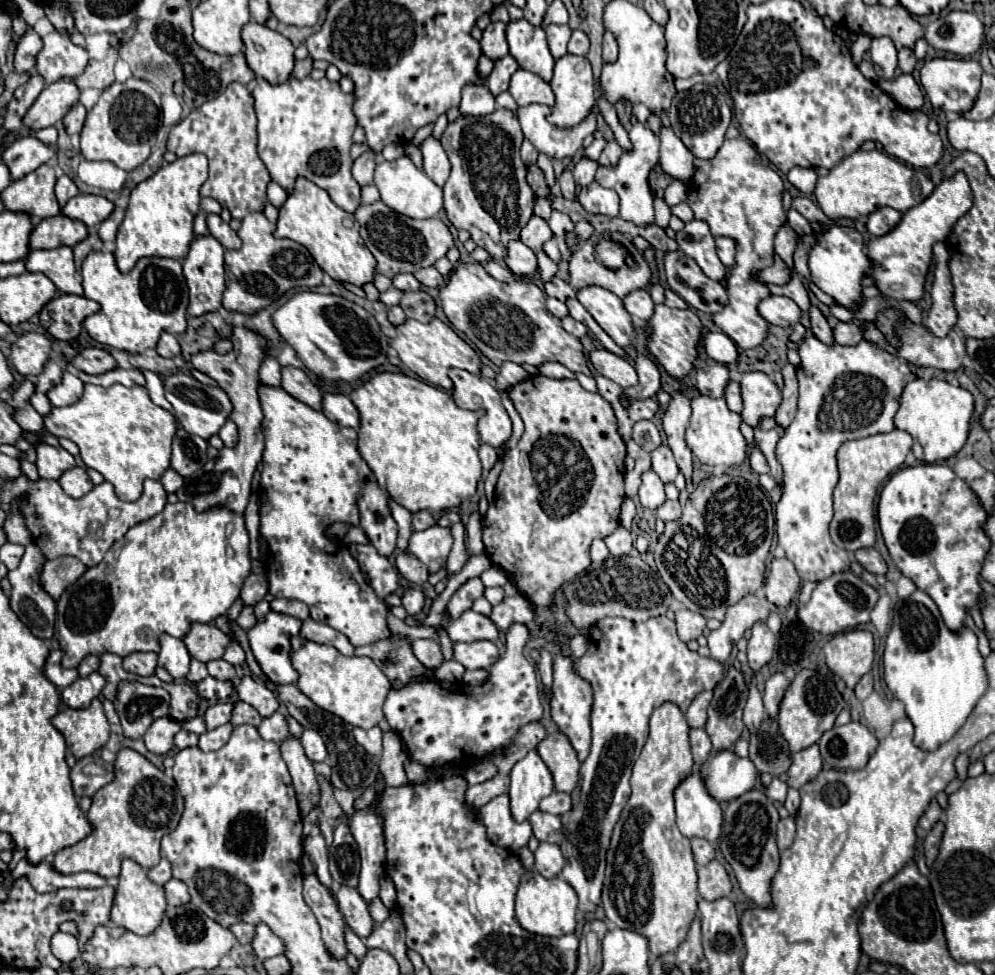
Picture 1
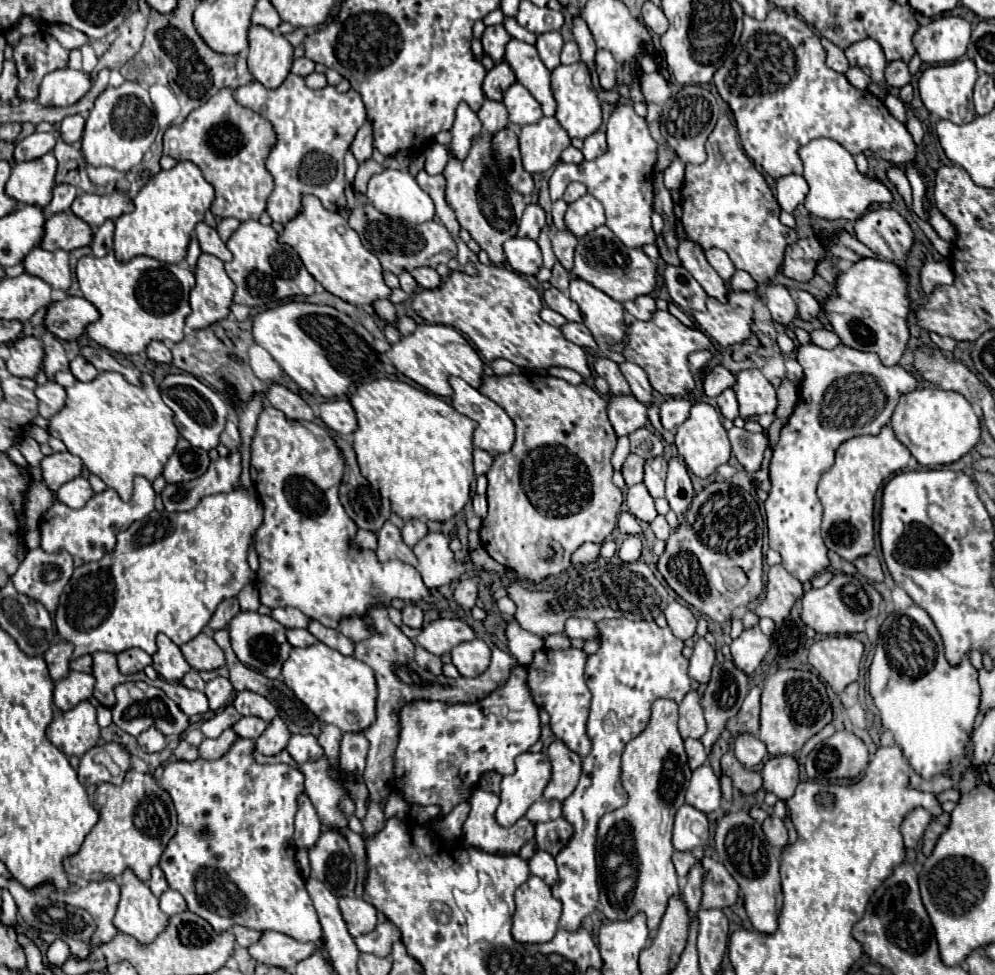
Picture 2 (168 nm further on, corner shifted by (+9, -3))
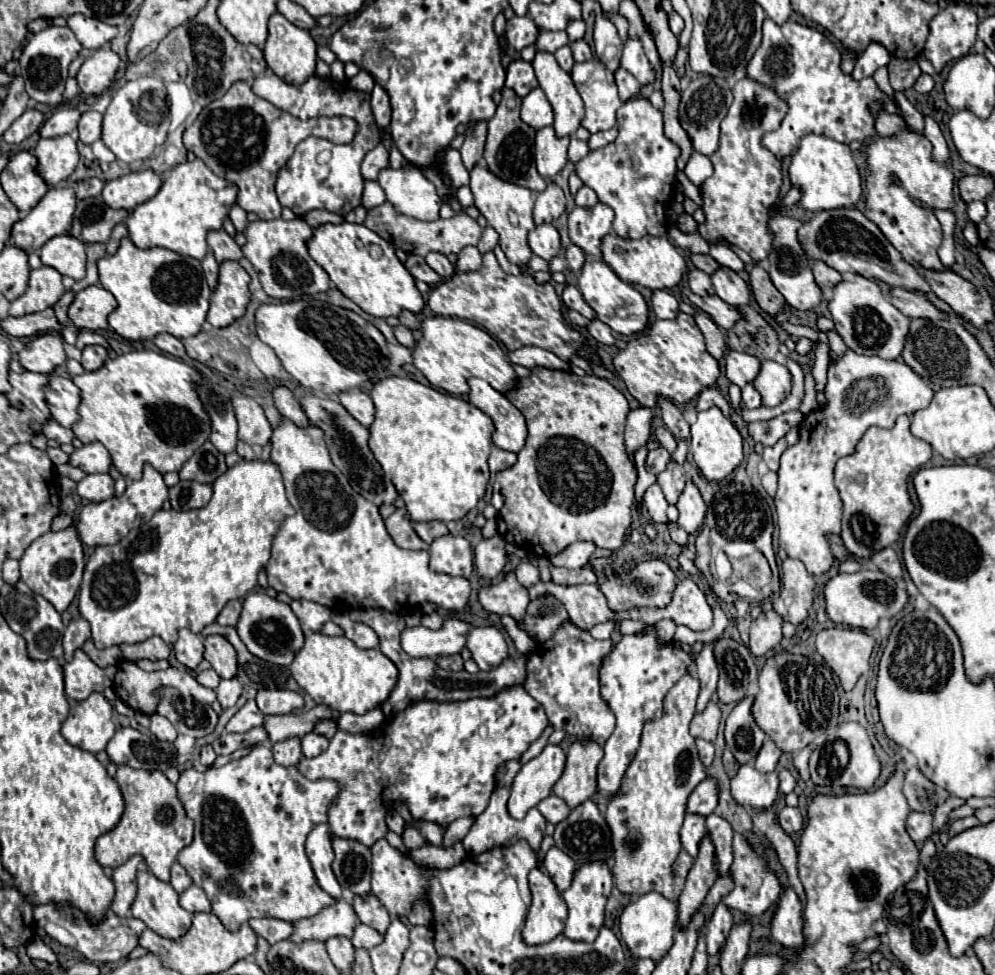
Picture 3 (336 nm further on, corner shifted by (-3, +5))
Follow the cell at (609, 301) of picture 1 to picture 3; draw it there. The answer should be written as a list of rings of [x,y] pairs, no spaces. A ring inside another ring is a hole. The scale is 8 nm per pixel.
[[[586,260],[580,278],[578,278],[578,288],[584,296],[584,300],[596,310],[598,320],[608,324],[614,332],[618,334],[636,334],[642,332],[648,324],[648,304],[644,296],[628,282],[620,280],[618,274],[604,262],[604,260]]]

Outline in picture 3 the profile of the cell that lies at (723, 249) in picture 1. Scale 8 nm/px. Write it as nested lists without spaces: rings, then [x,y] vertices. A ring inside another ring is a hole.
[[[712,244],[710,246],[710,256],[724,268],[730,268],[734,272],[740,272],[744,268],[744,262],[728,248],[728,246],[722,246],[722,244]]]

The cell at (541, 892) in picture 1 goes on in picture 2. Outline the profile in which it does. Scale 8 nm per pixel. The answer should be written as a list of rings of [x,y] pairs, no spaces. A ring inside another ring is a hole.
[[[530,876],[514,894],[516,912],[512,916],[512,936],[518,942],[548,942],[558,930],[562,904],[554,900],[550,886]]]

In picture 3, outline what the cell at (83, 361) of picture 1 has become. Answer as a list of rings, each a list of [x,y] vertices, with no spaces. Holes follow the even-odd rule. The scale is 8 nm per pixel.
[[[86,346],[82,350],[82,360],[80,364],[84,366],[84,370],[98,370],[108,358],[108,350],[106,346]]]

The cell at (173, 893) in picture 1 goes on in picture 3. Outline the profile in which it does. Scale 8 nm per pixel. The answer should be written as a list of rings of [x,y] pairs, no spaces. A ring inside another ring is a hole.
[[[190,886],[186,892],[180,894],[180,906],[188,912],[210,912],[210,900],[206,898],[204,890],[198,886]]]

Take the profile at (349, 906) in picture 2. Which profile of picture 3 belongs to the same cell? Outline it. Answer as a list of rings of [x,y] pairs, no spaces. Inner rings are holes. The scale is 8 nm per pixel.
[[[374,894],[368,896],[356,896],[352,902],[360,922],[372,926],[374,930],[378,930],[380,934],[386,932],[386,928],[390,926],[390,916],[388,910],[380,904],[380,900]]]

